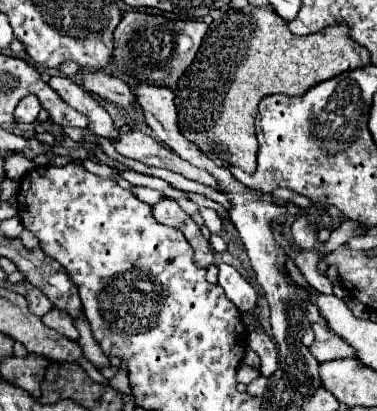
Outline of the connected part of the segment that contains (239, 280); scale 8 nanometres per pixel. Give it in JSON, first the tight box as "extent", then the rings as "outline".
{"extent":[218,265,256,313],"outline":[[[218,265],[218,285],[224,289],[226,297],[244,313],[256,305],[256,291],[246,281],[246,277],[232,265]]]}

